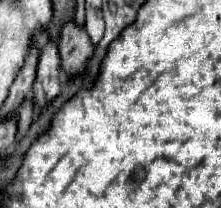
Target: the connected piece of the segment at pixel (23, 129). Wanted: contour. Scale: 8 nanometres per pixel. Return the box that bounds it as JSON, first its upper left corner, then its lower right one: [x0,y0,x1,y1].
[16,99,35,141]

